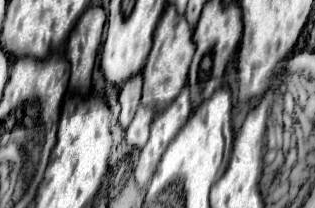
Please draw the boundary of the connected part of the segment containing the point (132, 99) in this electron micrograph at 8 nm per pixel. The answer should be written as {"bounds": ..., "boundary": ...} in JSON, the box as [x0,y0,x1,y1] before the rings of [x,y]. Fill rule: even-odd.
{"bounds":[119,73,143,129],"boundary":[[[135,73],[129,81],[125,81],[125,85],[121,85],[121,93],[119,93],[119,105],[121,105],[121,115],[119,115],[119,125],[125,129],[133,115],[135,109],[141,101],[141,85],[143,85],[143,75]]]}

